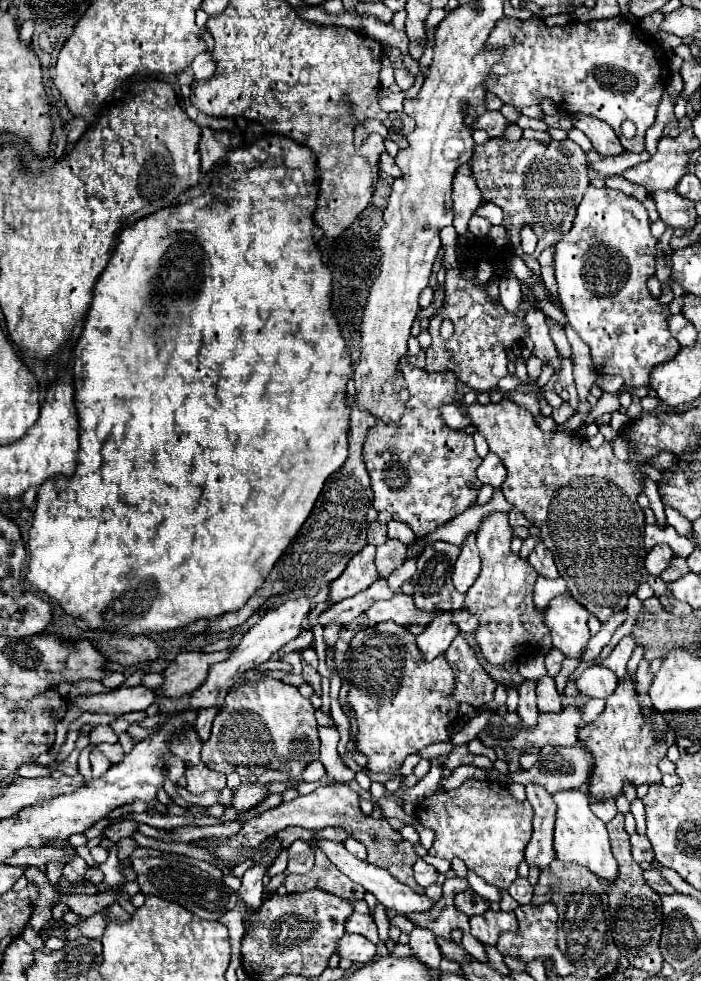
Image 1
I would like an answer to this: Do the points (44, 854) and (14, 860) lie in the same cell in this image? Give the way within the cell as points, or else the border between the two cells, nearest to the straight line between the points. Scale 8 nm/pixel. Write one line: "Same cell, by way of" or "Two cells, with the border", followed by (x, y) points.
Same cell, by way of (34, 860)

